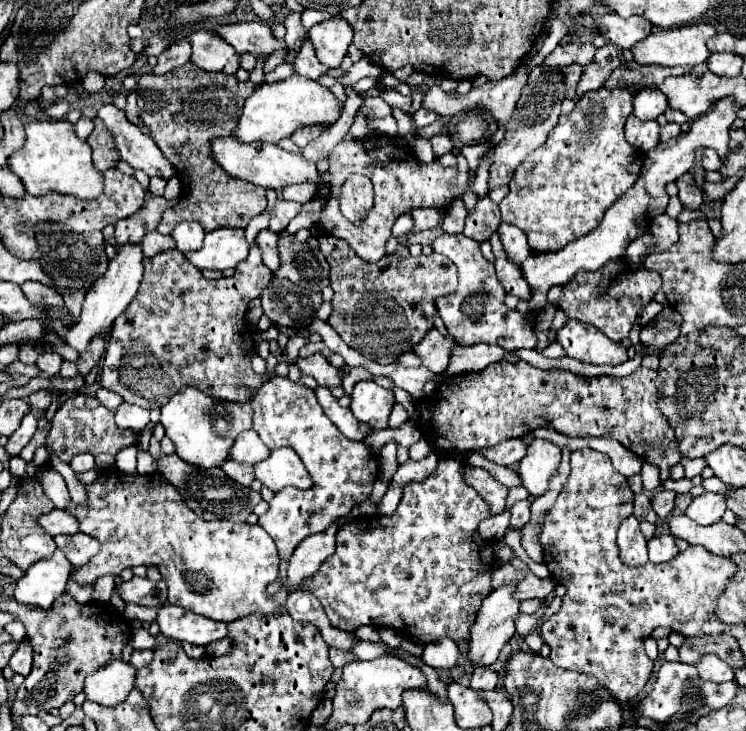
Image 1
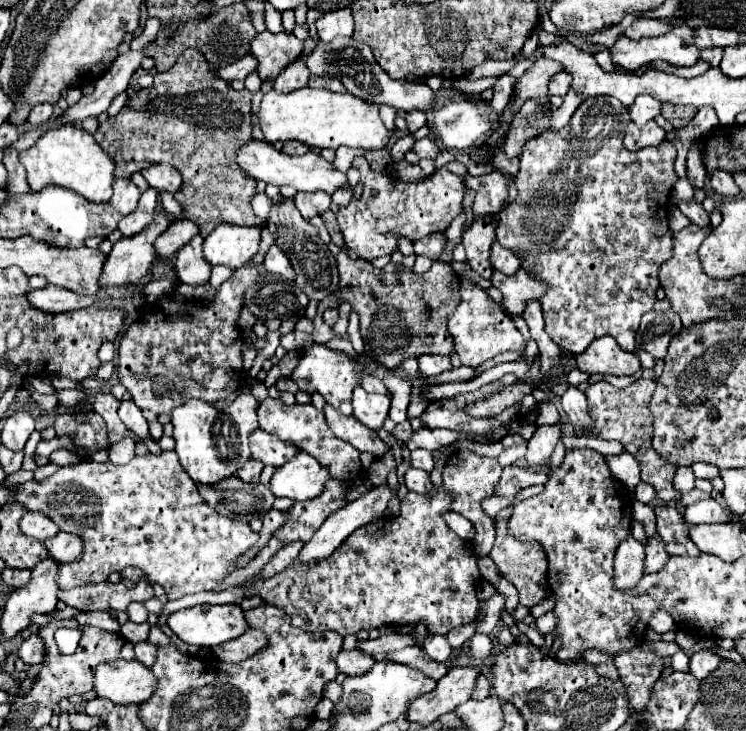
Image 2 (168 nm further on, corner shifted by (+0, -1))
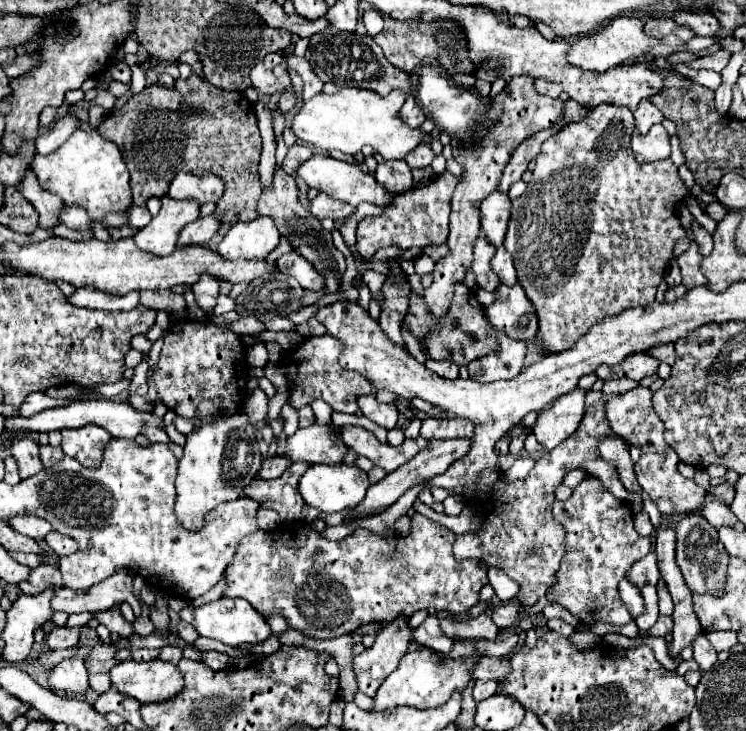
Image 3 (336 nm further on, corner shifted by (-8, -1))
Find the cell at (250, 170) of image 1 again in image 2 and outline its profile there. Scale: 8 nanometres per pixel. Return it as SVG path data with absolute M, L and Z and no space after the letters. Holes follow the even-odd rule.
M250 141L244 147L240 147L236 161L256 181L272 183L272 185L278 185L278 187L280 185L290 185L298 191L324 191L328 195L332 195L338 189L348 187L346 173L340 173L338 169L334 169L334 165L330 161L326 161L322 155L316 155L312 151L308 151L306 155L300 155L300 157L292 157L292 155L284 155L282 151L276 151L266 141Z

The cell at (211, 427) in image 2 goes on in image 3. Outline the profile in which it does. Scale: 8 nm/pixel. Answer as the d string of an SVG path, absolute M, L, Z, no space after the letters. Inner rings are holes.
M238 411L226 419L214 419L188 433L176 477L176 515L180 523L188 529L198 529L206 511L240 497L242 489L256 477L260 463L262 455L254 441L254 425L248 421L246 411Z

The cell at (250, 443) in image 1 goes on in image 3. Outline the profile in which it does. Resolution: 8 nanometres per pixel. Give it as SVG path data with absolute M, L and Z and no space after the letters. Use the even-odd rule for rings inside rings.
M310 425L306 429L298 429L292 437L286 439L284 457L290 461L308 461L308 463L340 463L346 445L340 439L340 427L334 429L338 433L338 441L328 439L328 425Z

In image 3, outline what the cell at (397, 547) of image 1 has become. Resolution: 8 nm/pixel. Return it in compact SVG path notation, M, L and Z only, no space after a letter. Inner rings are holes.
M418 513L412 517L408 535L380 537L358 527L352 535L340 541L322 539L304 521L282 523L272 531L260 529L242 539L232 563L226 569L228 589L224 595L232 599L246 599L262 615L282 615L292 629L314 639L334 639L352 633L370 621L392 623L400 615L410 617L420 609L436 609L436 613L444 611L466 623L470 621L470 609L480 601L478 591L488 583L488 565L478 559L456 561L452 555L454 539L456 535L452 531Z

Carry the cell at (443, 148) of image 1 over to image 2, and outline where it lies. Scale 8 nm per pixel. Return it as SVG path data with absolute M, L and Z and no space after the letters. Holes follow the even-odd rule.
M424 137L424 139L420 139L420 141L414 141L412 151L414 151L420 159L424 159L424 157L432 157L432 159L434 159L440 149L438 149L436 143L432 143L428 137Z

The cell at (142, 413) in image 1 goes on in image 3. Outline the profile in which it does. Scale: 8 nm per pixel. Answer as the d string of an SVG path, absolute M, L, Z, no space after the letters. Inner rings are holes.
M150 425L150 427L144 427L144 437L150 441L150 443L168 443L170 439L168 439L168 435L166 435L166 431L162 429L162 427L154 427L154 425Z

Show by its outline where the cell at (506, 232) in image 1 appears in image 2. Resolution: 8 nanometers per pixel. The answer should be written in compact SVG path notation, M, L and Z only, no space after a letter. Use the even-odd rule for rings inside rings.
M492 243L492 253L490 253L490 263L496 271L504 273L504 275L512 275L520 269L520 259L516 255L512 255L512 251L506 251L504 247L500 247L500 243Z

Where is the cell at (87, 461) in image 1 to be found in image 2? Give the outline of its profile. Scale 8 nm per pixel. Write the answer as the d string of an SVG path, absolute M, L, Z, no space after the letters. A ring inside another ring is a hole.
M58 449L58 451L54 451L52 455L50 455L50 463L54 463L54 465L76 465L76 463L80 463L80 457L76 457L76 455L72 455L72 451L64 451L64 449Z

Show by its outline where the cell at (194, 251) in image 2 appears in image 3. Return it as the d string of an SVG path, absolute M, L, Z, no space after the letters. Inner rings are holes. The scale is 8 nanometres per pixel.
M200 275L200 279L192 285L192 291L198 305L210 313L216 305L216 297L220 295L220 279L212 279L212 275Z

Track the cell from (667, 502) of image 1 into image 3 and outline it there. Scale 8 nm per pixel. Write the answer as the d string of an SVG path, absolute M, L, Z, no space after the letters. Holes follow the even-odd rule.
M692 513L692 515L684 515L674 525L674 531L676 531L676 563L686 579L686 585L696 593L708 591L712 595L720 595L730 555L726 553L724 545L718 541L716 527L712 527L702 515Z

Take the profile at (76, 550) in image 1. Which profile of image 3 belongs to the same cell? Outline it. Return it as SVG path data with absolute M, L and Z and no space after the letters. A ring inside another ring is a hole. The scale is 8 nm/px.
M58 531L48 533L48 535L46 535L46 543L48 543L48 547L50 547L56 555L60 555L60 557L72 555L72 553L78 551L78 543L76 543L72 537L60 535Z

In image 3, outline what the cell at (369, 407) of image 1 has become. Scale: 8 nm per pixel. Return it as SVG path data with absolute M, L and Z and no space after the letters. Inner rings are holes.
M362 395L358 399L358 407L364 417L374 421L384 429L392 429L398 421L398 409L392 403L378 403L374 395Z

